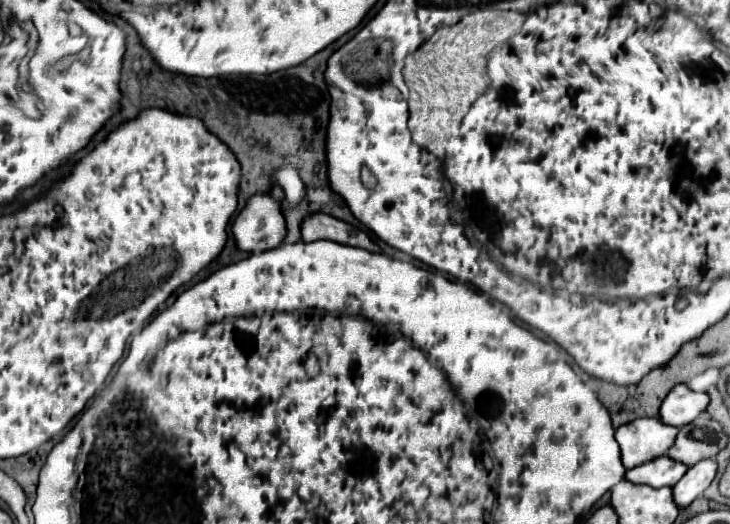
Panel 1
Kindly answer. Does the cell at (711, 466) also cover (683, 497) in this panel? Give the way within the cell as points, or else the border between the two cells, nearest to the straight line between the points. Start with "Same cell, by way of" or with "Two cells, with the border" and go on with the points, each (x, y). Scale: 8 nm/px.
Same cell, by way of (696, 480)

